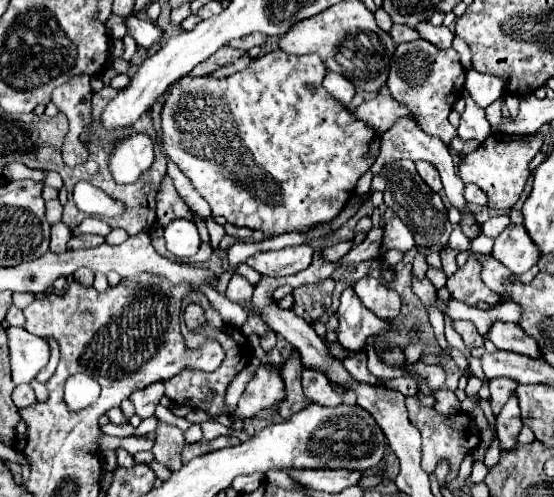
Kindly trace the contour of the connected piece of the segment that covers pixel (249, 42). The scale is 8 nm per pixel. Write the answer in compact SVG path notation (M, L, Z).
M256 32L256 34L248 34L248 36L240 38L240 40L232 40L232 42L230 42L230 46L232 46L232 48L240 48L240 50L248 52L248 50L250 50L250 48L254 48L254 46L264 46L264 42L266 42L266 36L264 36L264 34L260 34L260 32Z

